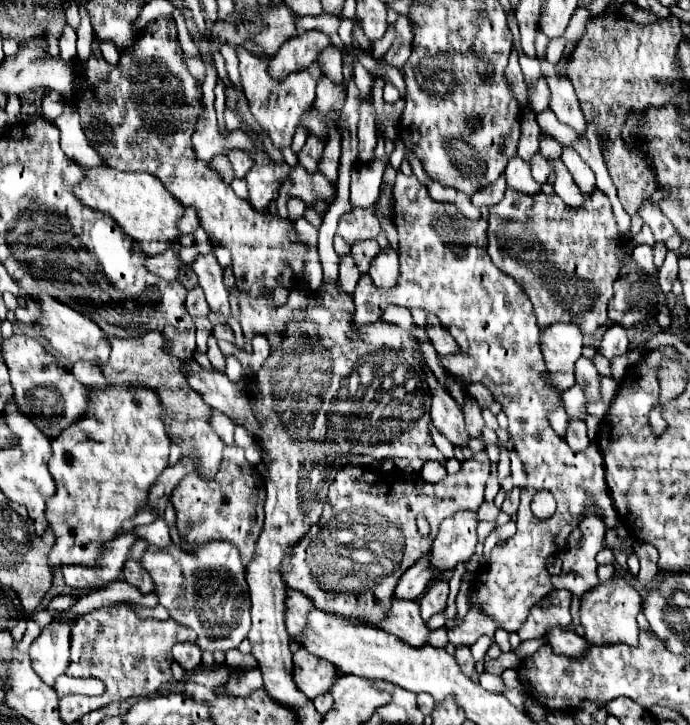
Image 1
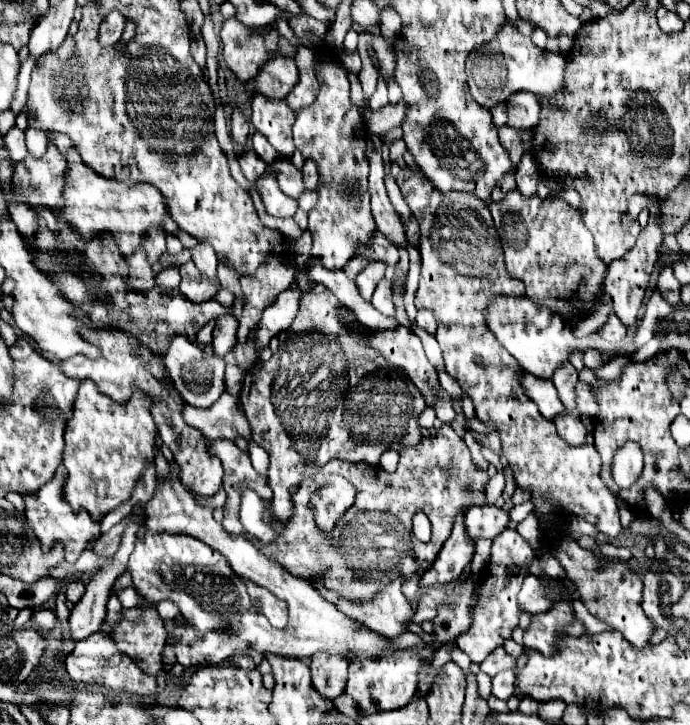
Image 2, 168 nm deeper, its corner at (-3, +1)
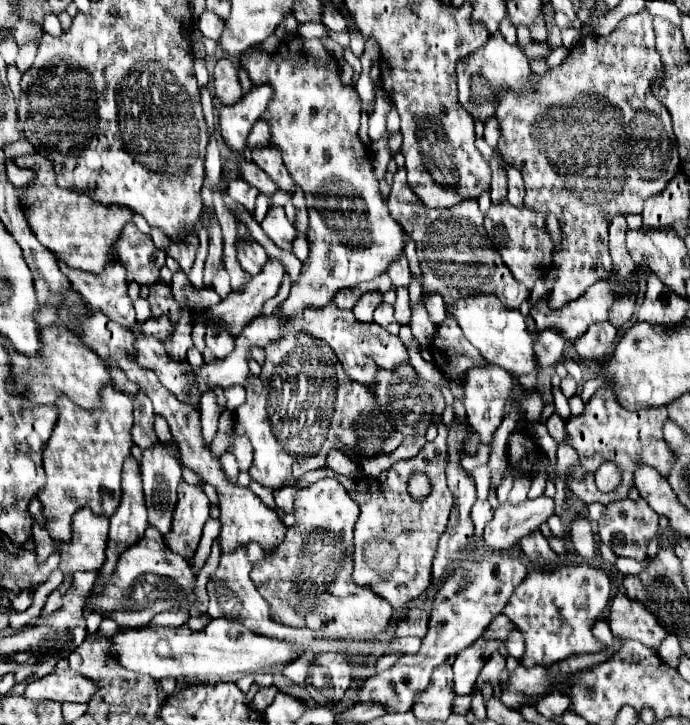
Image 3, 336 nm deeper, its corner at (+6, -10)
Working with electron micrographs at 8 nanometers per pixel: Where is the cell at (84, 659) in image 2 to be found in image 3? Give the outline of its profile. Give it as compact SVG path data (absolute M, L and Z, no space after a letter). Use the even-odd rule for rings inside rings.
M45 676L29 684L31 700L55 700L55 702L89 702L89 698L97 692L97 684L93 680L85 680L85 676Z

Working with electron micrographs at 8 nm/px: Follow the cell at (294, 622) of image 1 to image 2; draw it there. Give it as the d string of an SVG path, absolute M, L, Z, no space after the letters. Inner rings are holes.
M250 585L250 597L252 597L252 607L260 609L260 613L278 629L286 627L288 621L288 609L286 603L282 599L278 599L274 593L258 587L258 585Z

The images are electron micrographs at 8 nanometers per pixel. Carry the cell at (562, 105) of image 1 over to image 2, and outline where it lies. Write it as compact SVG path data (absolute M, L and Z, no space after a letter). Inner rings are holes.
M506 21L492 41L478 45L478 49L474 49L466 59L470 95L486 109L494 109L498 103L504 103L512 93L518 91L552 97L564 85L564 67L566 59L562 55L536 47L530 37L524 37L510 21Z

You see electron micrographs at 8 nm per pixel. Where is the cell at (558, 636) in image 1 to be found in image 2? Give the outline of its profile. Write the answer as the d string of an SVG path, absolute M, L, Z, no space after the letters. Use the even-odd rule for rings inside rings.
M562 603L560 607L552 607L548 613L534 615L530 627L524 631L524 647L536 649L536 651L540 651L542 655L554 655L554 645L556 645L558 639L562 639L562 633L560 633L560 637L558 637L558 629L560 629L562 625L568 625L570 621L572 621L572 611L570 611L570 607L568 607L566 603Z

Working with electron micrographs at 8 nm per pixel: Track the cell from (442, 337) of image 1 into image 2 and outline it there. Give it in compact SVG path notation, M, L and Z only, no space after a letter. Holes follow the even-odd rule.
M418 311L418 315L416 315L416 325L422 327L422 329L426 329L428 333L434 333L434 329L436 329L434 315L432 315L430 311Z

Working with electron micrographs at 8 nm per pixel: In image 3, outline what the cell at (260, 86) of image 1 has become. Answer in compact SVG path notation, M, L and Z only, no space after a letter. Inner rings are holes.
M269 146L253 148L251 158L259 168L263 168L277 182L277 186L281 190L285 190L285 192L295 190L293 178L289 176L289 172L285 172L285 164L281 164L281 152L277 152L277 148L269 148Z

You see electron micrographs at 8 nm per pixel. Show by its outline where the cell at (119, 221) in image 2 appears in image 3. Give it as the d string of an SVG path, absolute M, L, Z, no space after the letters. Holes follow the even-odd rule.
M39 152L19 156L17 164L37 168L37 178L27 184L27 196L23 202L25 218L37 240L57 258L65 260L71 268L99 274L109 264L113 264L117 260L117 256L113 256L113 244L119 240L125 224L133 220L131 208L93 204L85 192L73 192L69 188L57 186L57 172L53 172L53 162Z

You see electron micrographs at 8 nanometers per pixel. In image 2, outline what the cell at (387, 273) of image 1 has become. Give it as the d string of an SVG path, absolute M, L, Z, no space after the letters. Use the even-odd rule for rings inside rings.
M382 279L378 283L378 289L374 291L372 305L386 317L396 317L396 305L392 301L392 283L388 279Z

